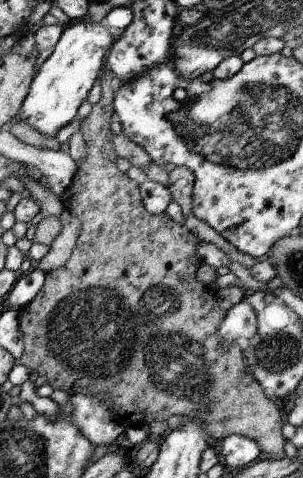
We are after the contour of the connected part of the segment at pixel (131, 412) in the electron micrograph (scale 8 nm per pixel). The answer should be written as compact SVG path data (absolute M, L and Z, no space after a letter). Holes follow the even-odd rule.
M107 56L102 62L99 78L101 98L81 124L87 158L79 165L69 190L60 197L63 206L82 220L82 227L69 260L63 266L46 272L37 296L18 310L24 349L16 364L23 364L38 376L45 376L46 384L55 391L96 397L100 392L113 422L123 428L133 424L149 425L152 421L167 420L171 416L187 420L191 415L204 415L202 426L209 437L222 440L229 435L246 434L259 443L262 457L280 459L285 456L283 446L287 439L282 433L281 412L274 398L262 389L253 373L245 369L241 347L217 334L227 311L196 279L201 265L196 248L201 240L185 224L177 224L167 214L151 216L144 207L140 186L116 166L119 156L114 151L114 133L110 127L116 89L114 76L106 67ZM85 126L103 127L98 128L97 134L85 134L85 130L91 130Z

